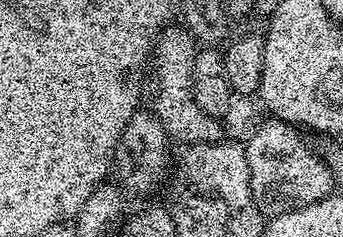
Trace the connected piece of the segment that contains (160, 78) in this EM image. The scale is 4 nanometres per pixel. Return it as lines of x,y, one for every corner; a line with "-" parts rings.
165,28
152,50
151,68
146,74
142,90
142,101
146,109
162,123
173,142
187,147
198,143
210,143
225,136
221,118
206,115
194,99
194,63
198,52
198,41
186,28

